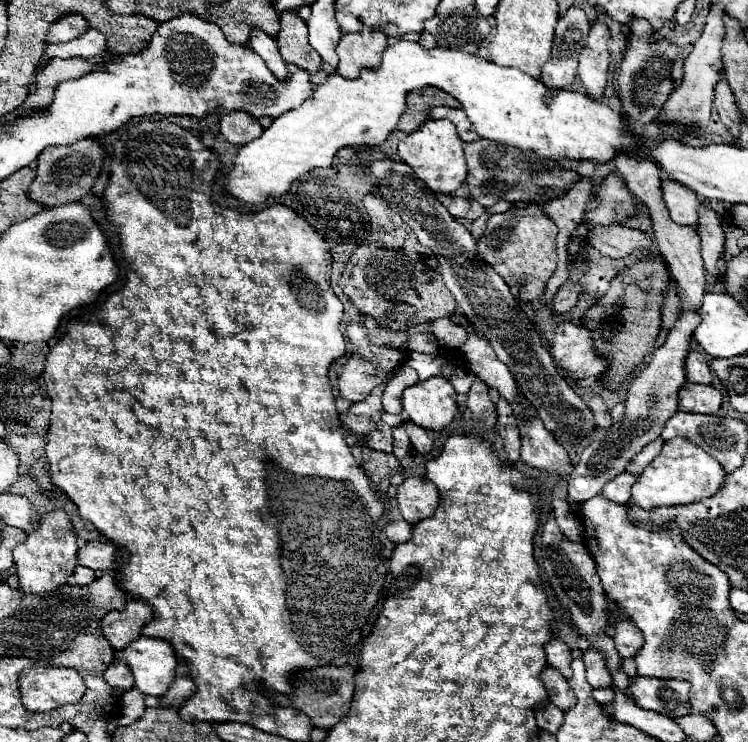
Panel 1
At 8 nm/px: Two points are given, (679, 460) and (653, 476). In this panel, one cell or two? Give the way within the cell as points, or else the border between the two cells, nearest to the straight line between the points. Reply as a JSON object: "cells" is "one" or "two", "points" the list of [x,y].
{"cells":"one","points":[[655,478]]}

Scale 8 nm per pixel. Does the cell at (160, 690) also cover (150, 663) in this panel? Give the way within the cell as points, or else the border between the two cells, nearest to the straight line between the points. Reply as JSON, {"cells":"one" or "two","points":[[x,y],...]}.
{"cells":"one","points":[[151,677]]}

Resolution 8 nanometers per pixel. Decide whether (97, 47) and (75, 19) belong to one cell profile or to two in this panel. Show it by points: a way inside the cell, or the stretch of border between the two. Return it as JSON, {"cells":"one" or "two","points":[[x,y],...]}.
{"cells":"two","points":[[47,44],[59,44],[69,42],[70,40],[76,39],[78,36],[81,36],[89,27]]}

